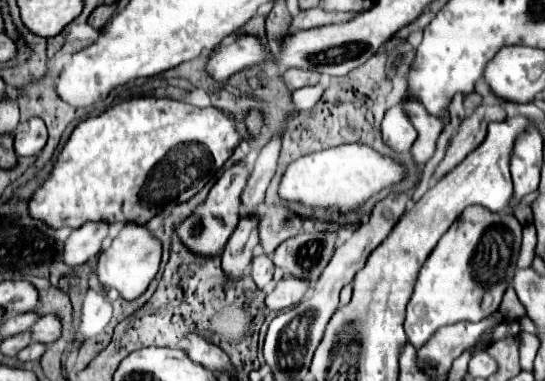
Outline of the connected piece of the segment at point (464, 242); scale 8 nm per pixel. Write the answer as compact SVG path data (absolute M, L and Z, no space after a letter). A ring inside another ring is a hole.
M468 207L456 223L446 231L446 235L440 239L440 243L432 249L428 259L424 261L424 267L418 273L414 293L408 301L406 309L406 321L404 321L404 331L408 335L408 343L412 343L416 349L422 347L440 327L460 323L460 321L482 321L490 317L494 311L498 311L502 295L506 287L512 281L512 275L516 271L516 259L520 251L520 241L522 241L522 223L506 213L492 213L484 207ZM484 297L490 297L490 305L484 307Z

